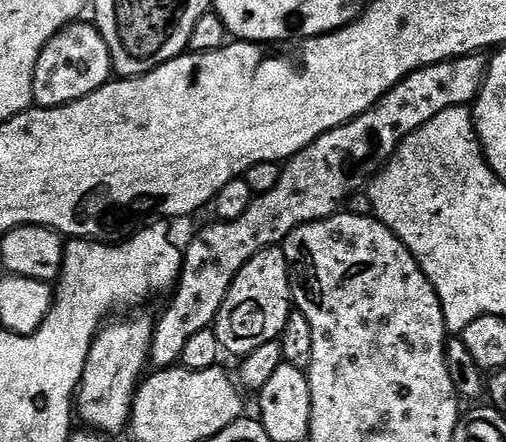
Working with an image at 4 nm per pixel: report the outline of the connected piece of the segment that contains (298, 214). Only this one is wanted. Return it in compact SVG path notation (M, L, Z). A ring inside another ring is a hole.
M475 52L413 70L407 78L398 81L371 110L366 110L360 116L353 118L351 122L344 123L343 126L337 126L324 132L312 144L308 144L308 148L304 148L289 159L282 166L282 176L276 184L276 188L272 188L272 192L257 195L252 200L248 212L244 212L244 216L236 216L236 220L227 222L214 220L211 226L204 227L191 240L190 247L185 247L182 272L178 276L178 284L172 294L174 303L163 312L162 318L160 314L154 327L149 365L154 368L169 368L179 365L188 340L192 340L192 336L196 336L196 332L213 327L214 320L218 317L220 308L228 296L228 288L232 288L232 280L236 280L240 268L244 268L244 264L248 264L248 260L252 260L252 256L256 256L256 252L285 242L286 237L296 228L306 226L309 222L319 222L325 218L331 218L333 214L339 213L341 206L338 205L341 202L342 205L349 203L351 195L363 189L368 175L385 167L398 150L398 145L408 136L412 136L412 132L416 132L421 126L428 124L428 120L432 120L432 116L444 112L448 108L470 106L478 97L478 93L482 91L487 65L487 55Z

